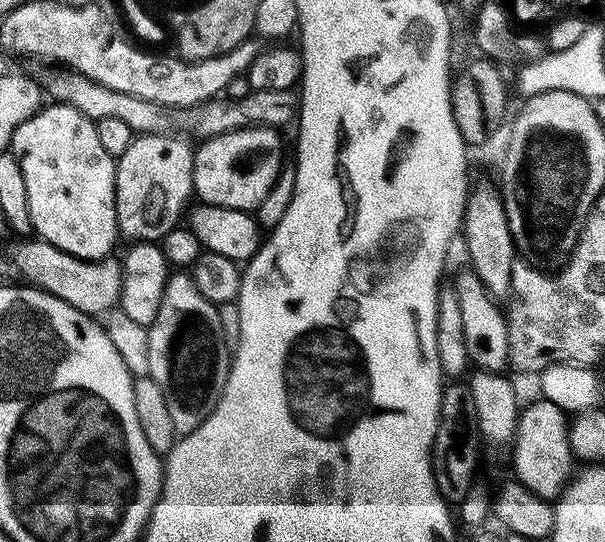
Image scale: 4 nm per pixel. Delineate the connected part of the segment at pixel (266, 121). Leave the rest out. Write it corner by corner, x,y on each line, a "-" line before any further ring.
61,71
63,72
49,77
47,84
45,80
45,88
52,101
68,104
70,108
75,108
96,122
101,118
117,118
120,122
126,122
135,134
171,134
176,130
192,128
199,138
206,138
222,132
232,132
235,128
252,126
283,130
286,124
294,125
299,114
300,93
295,88
257,88
248,91
248,96
243,96
240,100
216,98
206,100
195,108
165,108
157,102
145,102
145,98
137,98
133,94
109,90
109,86
101,86
79,72

